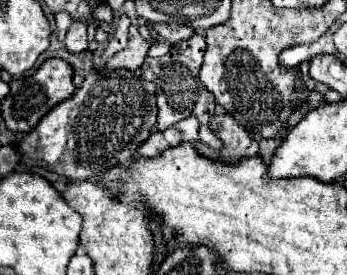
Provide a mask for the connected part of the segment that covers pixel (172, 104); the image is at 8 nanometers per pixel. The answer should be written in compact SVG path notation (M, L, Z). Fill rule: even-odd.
M193 35L189 41L173 45L171 55L167 57L169 61L147 57L141 67L141 75L143 75L143 79L153 81L157 87L155 95L157 95L157 109L159 109L159 113L157 113L157 129L159 131L165 131L173 123L177 123L189 115L195 115L201 123L201 127L199 127L201 141L207 143L211 149L217 149L221 143L217 137L213 137L213 131L209 129L209 121L215 115L215 99L199 79L203 53L205 53L205 39L201 35Z

